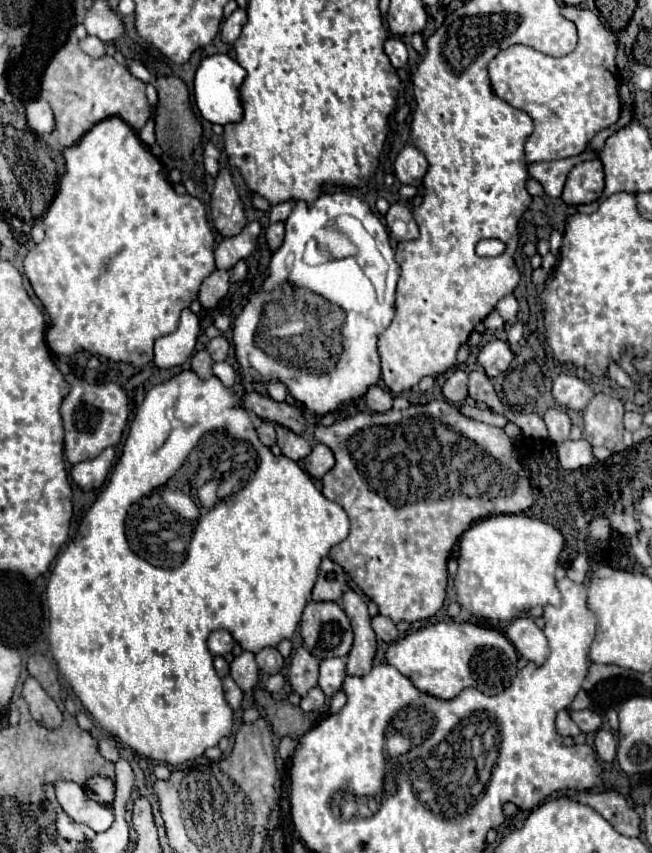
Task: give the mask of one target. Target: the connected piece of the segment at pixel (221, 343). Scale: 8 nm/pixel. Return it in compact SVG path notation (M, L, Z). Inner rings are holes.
M223 336L213 338L213 340L209 342L209 346L207 346L207 352L211 352L211 358L213 358L215 362L225 360L225 358L227 358L227 352L229 352L229 342L227 342L227 338L223 338Z

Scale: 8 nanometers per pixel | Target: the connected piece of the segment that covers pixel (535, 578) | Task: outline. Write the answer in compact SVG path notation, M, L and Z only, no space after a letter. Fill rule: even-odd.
M499 514L475 522L459 538L457 600L469 614L485 620L513 620L533 606L561 604L555 568L565 546L563 534L525 514Z

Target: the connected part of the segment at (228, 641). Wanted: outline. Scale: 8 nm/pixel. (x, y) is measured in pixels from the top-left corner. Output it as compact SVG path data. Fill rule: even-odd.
M215 630L209 634L209 640L207 640L207 646L211 650L213 656L225 656L233 650L233 636L227 632L227 630Z

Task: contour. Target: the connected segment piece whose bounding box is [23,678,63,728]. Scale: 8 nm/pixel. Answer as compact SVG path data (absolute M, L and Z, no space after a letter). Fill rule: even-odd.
M27 678L23 684L23 696L29 704L31 716L45 728L59 728L63 722L63 714L57 708L55 700L41 688L35 678Z

